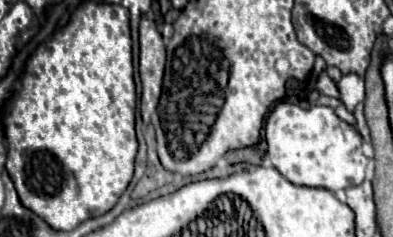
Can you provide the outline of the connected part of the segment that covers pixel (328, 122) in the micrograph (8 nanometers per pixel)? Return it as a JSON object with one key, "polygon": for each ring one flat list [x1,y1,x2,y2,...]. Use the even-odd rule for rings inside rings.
{"polygon":[[280,102,266,120,264,136,272,166,296,186,338,192,364,182,368,160,362,154,362,136,328,106,302,108,298,104]]}

